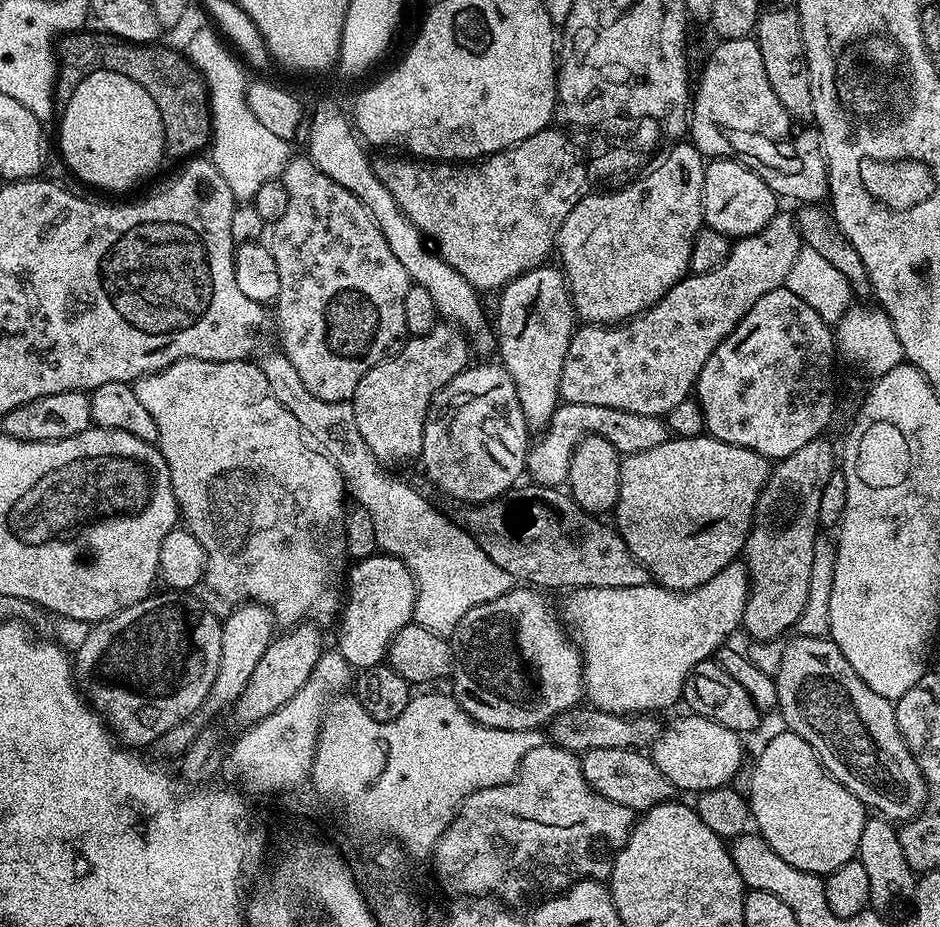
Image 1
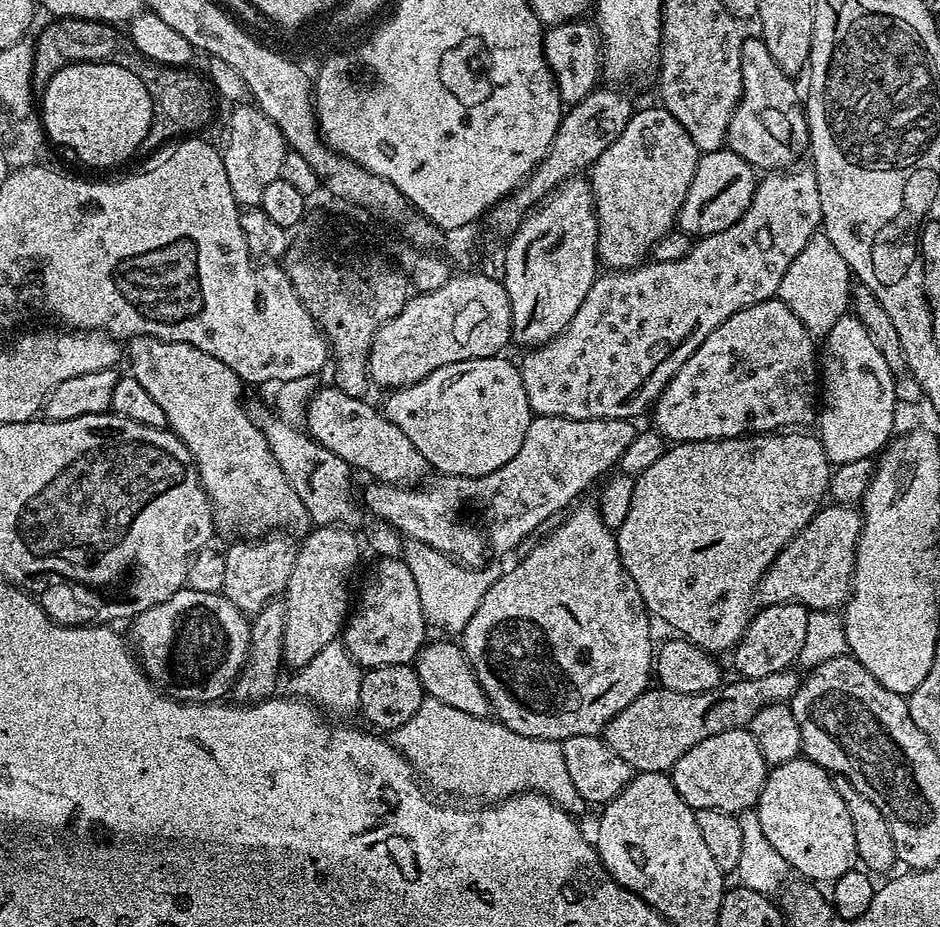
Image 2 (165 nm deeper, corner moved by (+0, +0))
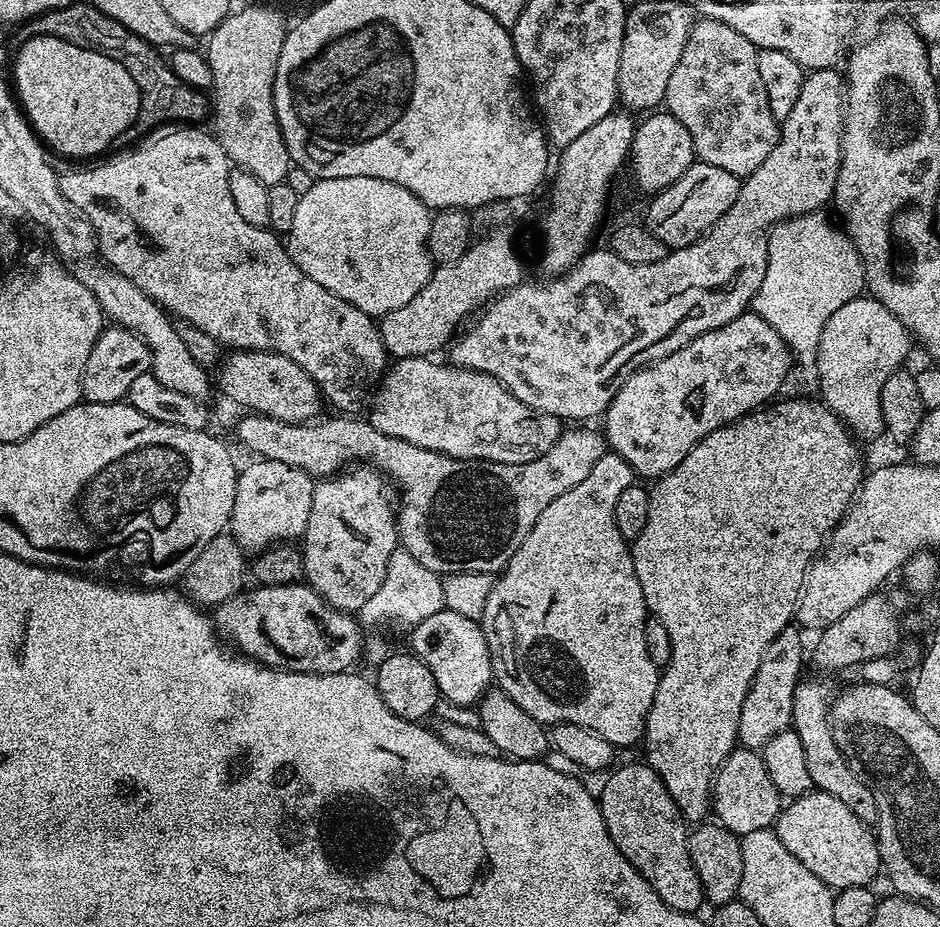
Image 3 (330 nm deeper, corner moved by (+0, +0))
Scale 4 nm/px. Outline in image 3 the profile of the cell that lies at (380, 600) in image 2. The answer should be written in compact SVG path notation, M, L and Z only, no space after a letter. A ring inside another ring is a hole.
M443 608L441 612L429 612L428 616L411 629L412 655L422 658L438 682L438 690L445 701L452 704L475 705L493 687L492 659L486 646L484 629L466 614L454 614L454 610Z

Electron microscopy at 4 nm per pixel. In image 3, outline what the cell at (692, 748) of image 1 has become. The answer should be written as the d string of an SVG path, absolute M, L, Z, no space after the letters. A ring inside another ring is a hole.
M737 746L724 759L722 765L716 772L716 778L712 782L712 799L710 801L711 811L716 812L715 819L726 830L733 832L735 836L743 838L746 834L754 834L754 830L762 830L763 828L772 828L776 823L776 819L780 816L782 807L782 797L780 791L774 786L774 782L770 782L770 774L764 765L764 757L759 751Z

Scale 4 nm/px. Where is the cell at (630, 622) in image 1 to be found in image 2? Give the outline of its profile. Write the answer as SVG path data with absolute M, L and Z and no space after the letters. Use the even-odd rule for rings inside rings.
M835 502L821 507L812 521L774 558L756 587L755 599L764 606L799 602L818 612L847 605L852 595L856 547L863 525L864 517L859 507Z

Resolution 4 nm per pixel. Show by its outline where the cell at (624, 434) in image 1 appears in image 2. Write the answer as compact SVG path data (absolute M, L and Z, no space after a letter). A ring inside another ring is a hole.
M533 415L526 430L526 438L522 442L522 450L518 450L518 454L514 454L514 458L510 458L506 466L498 466L494 474L481 476L440 474L435 477L436 481L433 479L423 486L372 482L369 483L370 486L365 490L364 496L362 492L362 500L368 512L372 511L383 523L394 526L409 541L417 540L462 565L479 568L487 561L484 559L487 558L488 552L500 556L503 552L514 551L539 524L546 523L551 516L559 517L573 501L580 498L575 496L582 495L592 483L595 485L601 477L611 473L619 465L622 454L626 454L626 446L634 442L638 431L637 425L634 425L632 420L602 418L575 420L565 416Z

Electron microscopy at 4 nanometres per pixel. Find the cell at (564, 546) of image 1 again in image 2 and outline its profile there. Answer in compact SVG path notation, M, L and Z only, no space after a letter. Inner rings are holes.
M335 386L317 387L314 395L308 403L306 413L306 432L313 440L325 447L326 450L332 451L347 462L352 470L357 473L365 472L366 475L372 476L373 481L384 484L398 484L401 486L416 486L421 482L429 479L430 466L426 462L426 458L422 458L422 450L418 450L418 446L414 446L414 442L410 442L410 438L406 438L406 434L402 434L402 430L398 430L398 426L394 426L394 422L390 422L390 418L384 415L379 407L376 408L372 404L367 404L367 399L359 396L351 396Z

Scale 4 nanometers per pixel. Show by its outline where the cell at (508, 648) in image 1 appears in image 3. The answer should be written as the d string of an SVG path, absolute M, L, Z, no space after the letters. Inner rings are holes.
M608 450L598 462L594 462L594 470L578 482L562 498L554 498L542 514L538 514L538 522L522 538L522 546L514 550L514 558L495 577L490 598L486 598L486 610L480 615L478 621L481 628L484 629L486 646L490 650L492 659L492 675L494 677L495 687L502 689L530 718L534 718L540 724L551 726L553 724L573 724L574 726L586 726L590 730L598 730L606 742L615 744L617 748L630 748L639 745L644 738L644 719L648 716L650 706L654 702L654 694L658 690L661 669L656 667L654 662L650 662L650 654L646 654L646 634L644 627L649 618L649 610L646 606L646 598L642 598L642 586L638 582L638 574L634 574L634 562L632 561L632 549L629 541L618 534L618 526L614 522L614 506L618 506L618 497L622 490L629 488L634 482L634 473L630 462L626 458L619 456L617 452Z

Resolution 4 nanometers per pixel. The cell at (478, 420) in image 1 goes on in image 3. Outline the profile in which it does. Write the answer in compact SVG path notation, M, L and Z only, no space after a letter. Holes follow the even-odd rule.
M401 356L385 371L370 400L372 413L366 416L375 428L382 430L382 434L459 460L525 464L534 462L534 458L542 458L542 454L546 454L565 432L565 425L557 416L548 416L526 406L526 402L514 398L514 394L493 376L458 368L451 362L435 364L432 360L435 359L428 356Z

